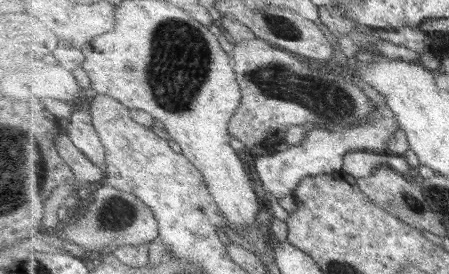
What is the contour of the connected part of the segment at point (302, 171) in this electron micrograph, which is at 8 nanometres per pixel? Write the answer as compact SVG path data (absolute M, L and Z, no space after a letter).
M374 90L370 91L370 94L375 104L375 116L371 120L367 120L355 128L343 130L343 132L327 132L323 129L315 131L313 129L305 135L303 144L291 146L284 152L273 153L272 155L257 152L254 168L265 192L276 199L294 196L299 183L306 178L341 170L345 157L349 153L368 150L378 154L389 153L391 135L395 135L399 131L399 123L384 95L381 95L380 91L374 92Z

